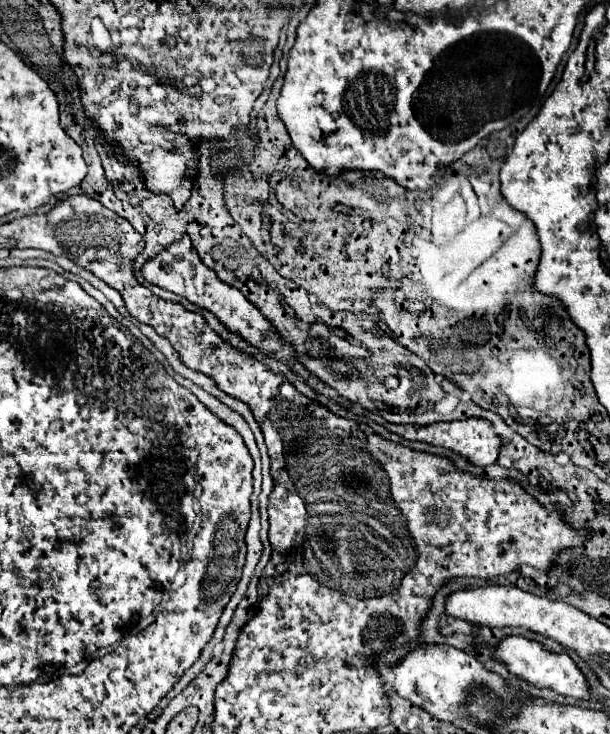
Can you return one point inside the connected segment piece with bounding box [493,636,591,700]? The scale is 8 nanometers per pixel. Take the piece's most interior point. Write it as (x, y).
(526, 659)

